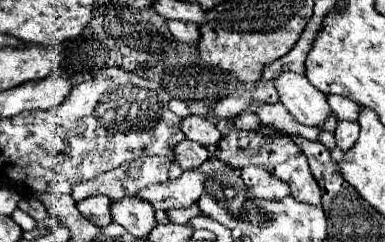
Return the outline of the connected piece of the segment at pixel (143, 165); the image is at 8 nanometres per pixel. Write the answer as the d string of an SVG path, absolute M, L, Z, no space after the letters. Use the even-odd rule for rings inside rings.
M141 156L133 162L123 164L117 170L105 172L85 184L75 184L73 198L75 198L75 202L79 202L79 200L85 200L87 196L105 194L113 200L121 200L121 188L129 196L131 192L143 190L149 184L167 182L169 180L169 166L171 166L171 158Z

